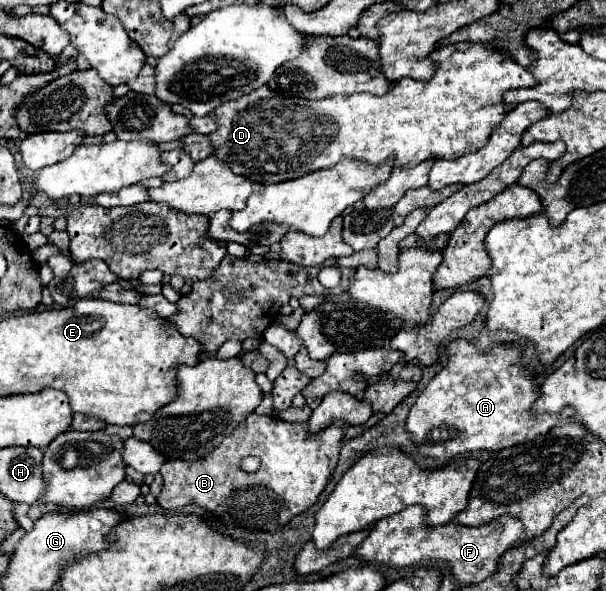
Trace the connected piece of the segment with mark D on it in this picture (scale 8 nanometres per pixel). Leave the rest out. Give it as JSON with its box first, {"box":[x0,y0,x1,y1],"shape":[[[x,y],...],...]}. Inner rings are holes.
{"box":[209,44,537,184],"shape":[[[449,44],[433,52],[431,58],[439,64],[439,70],[429,82],[403,78],[385,96],[363,92],[349,96],[331,96],[325,100],[303,100],[289,94],[279,96],[275,90],[263,86],[241,96],[239,100],[229,100],[211,112],[211,116],[219,124],[219,128],[209,134],[213,146],[217,148],[215,156],[219,160],[225,160],[235,174],[247,176],[249,180],[261,184],[277,184],[321,168],[331,168],[341,160],[341,156],[361,158],[369,164],[381,164],[389,156],[393,156],[395,166],[401,168],[411,168],[431,156],[453,160],[463,156],[465,152],[475,152],[479,150],[479,146],[485,146],[493,128],[501,124],[507,112],[515,108],[515,104],[503,102],[505,92],[537,84],[527,68],[515,64],[515,60],[507,56],[507,52],[501,52],[493,44]]]}

